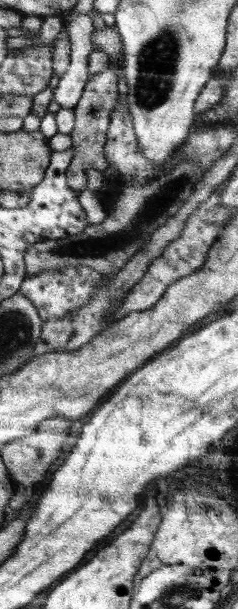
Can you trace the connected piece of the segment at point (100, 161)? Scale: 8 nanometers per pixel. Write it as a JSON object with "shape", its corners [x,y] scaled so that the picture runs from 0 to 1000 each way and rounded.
{"shape":[[[471,112],[378,126],[361,135],[357,146],[328,171],[307,177],[315,187],[315,209],[290,220],[311,241],[307,258],[277,284],[277,302],[286,309],[336,315],[366,305],[361,279],[374,276],[437,276],[458,273],[458,266],[437,258],[437,238],[462,204],[462,190],[483,176],[487,163],[500,156],[492,136],[508,122]]]}

